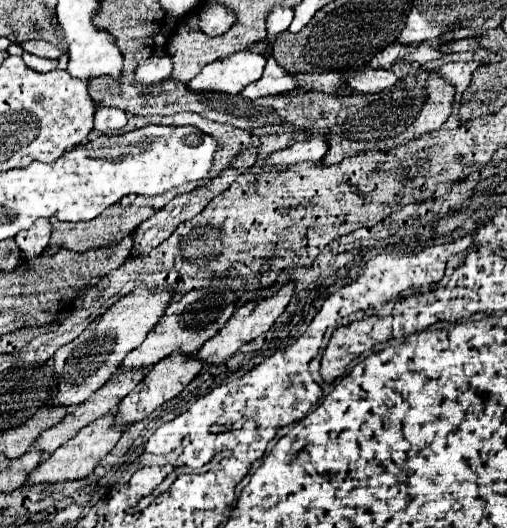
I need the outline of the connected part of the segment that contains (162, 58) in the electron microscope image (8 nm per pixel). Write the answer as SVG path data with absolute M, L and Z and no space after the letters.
M166 54L150 56L142 62L138 62L136 72L134 72L134 82L154 84L154 82L160 82L160 80L168 78L170 70L172 70L172 64L170 64L170 58Z

